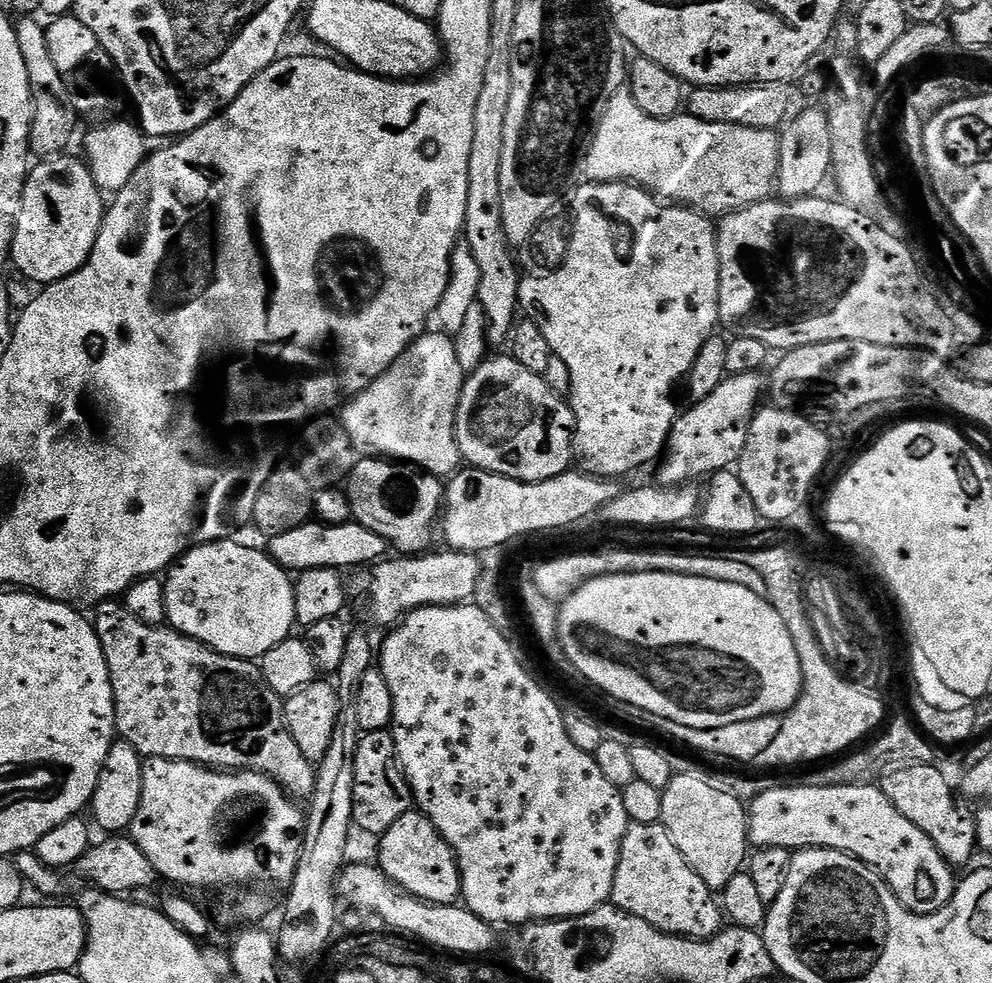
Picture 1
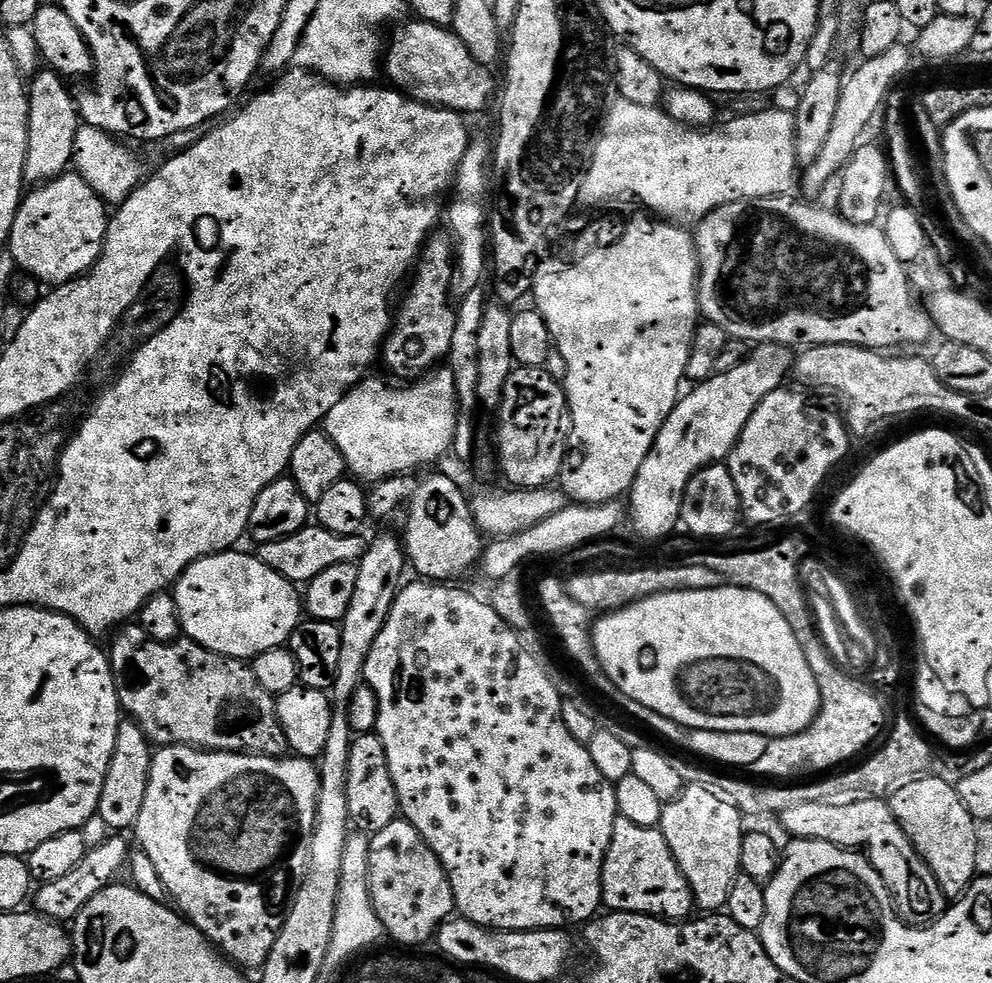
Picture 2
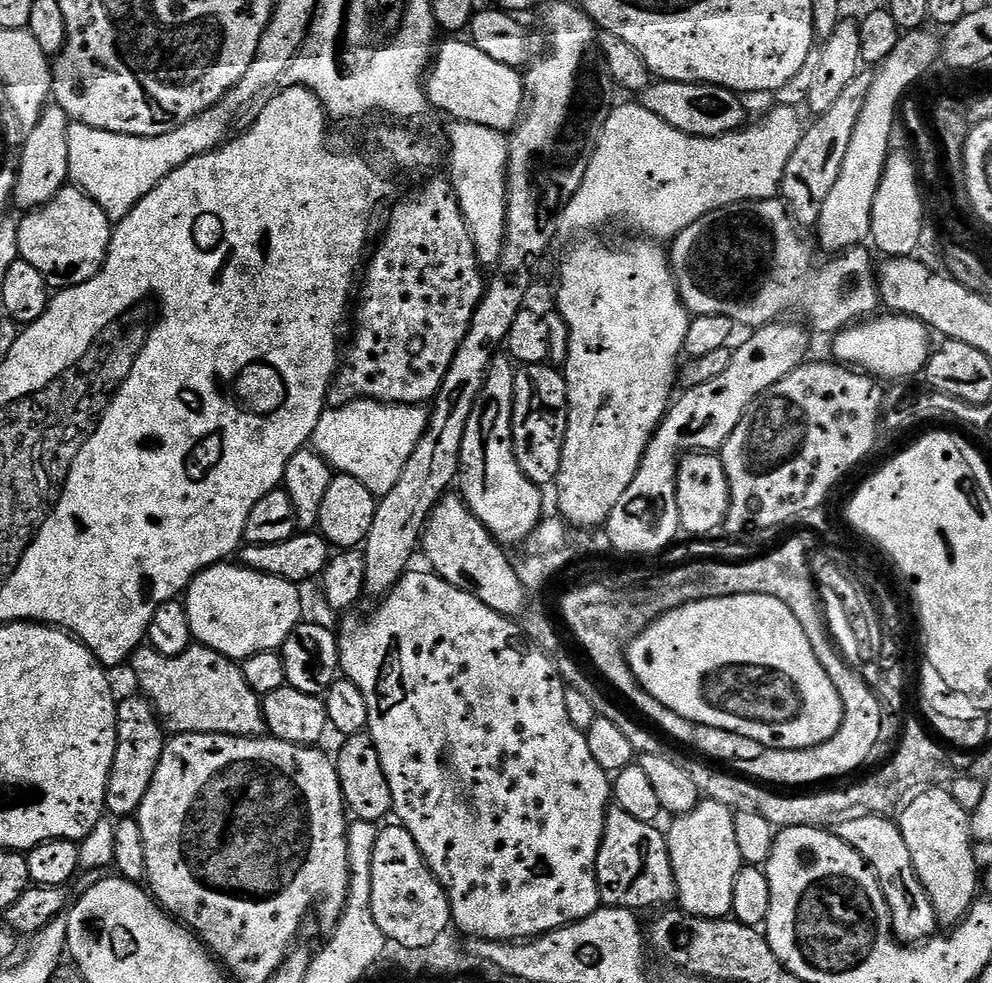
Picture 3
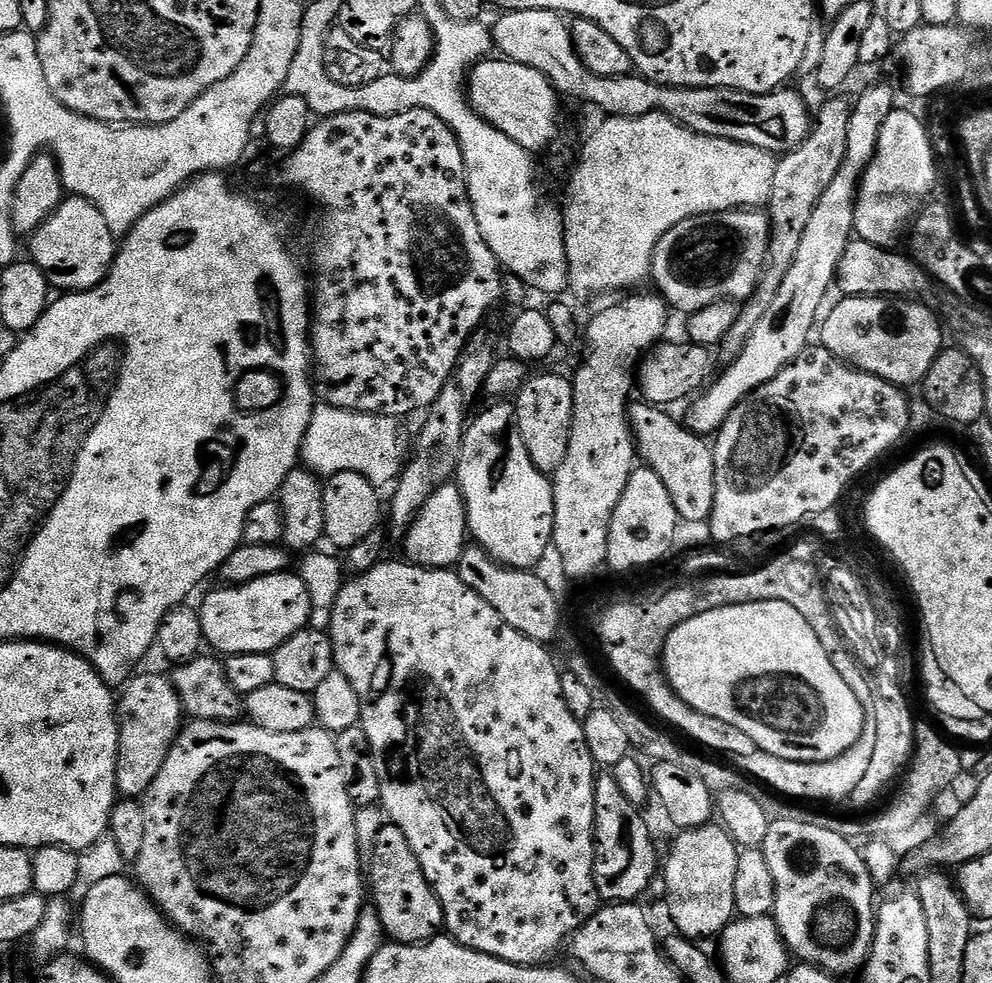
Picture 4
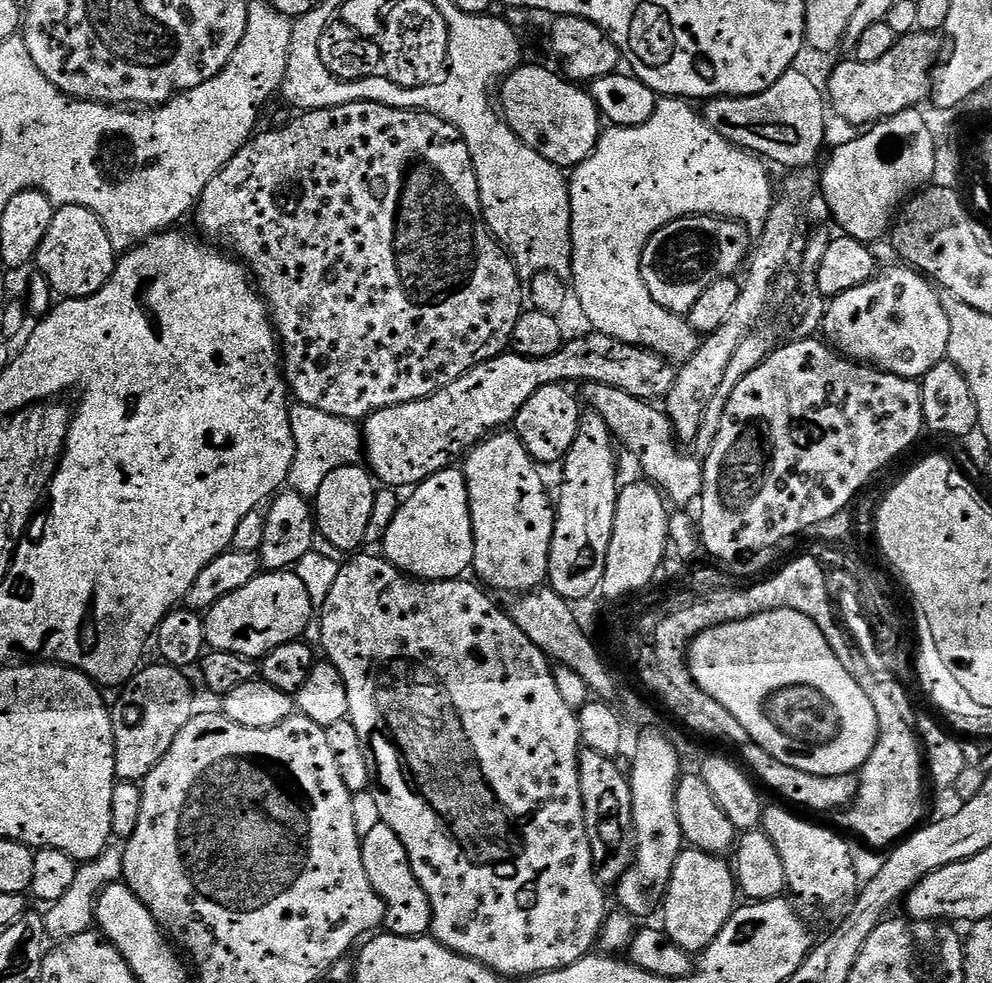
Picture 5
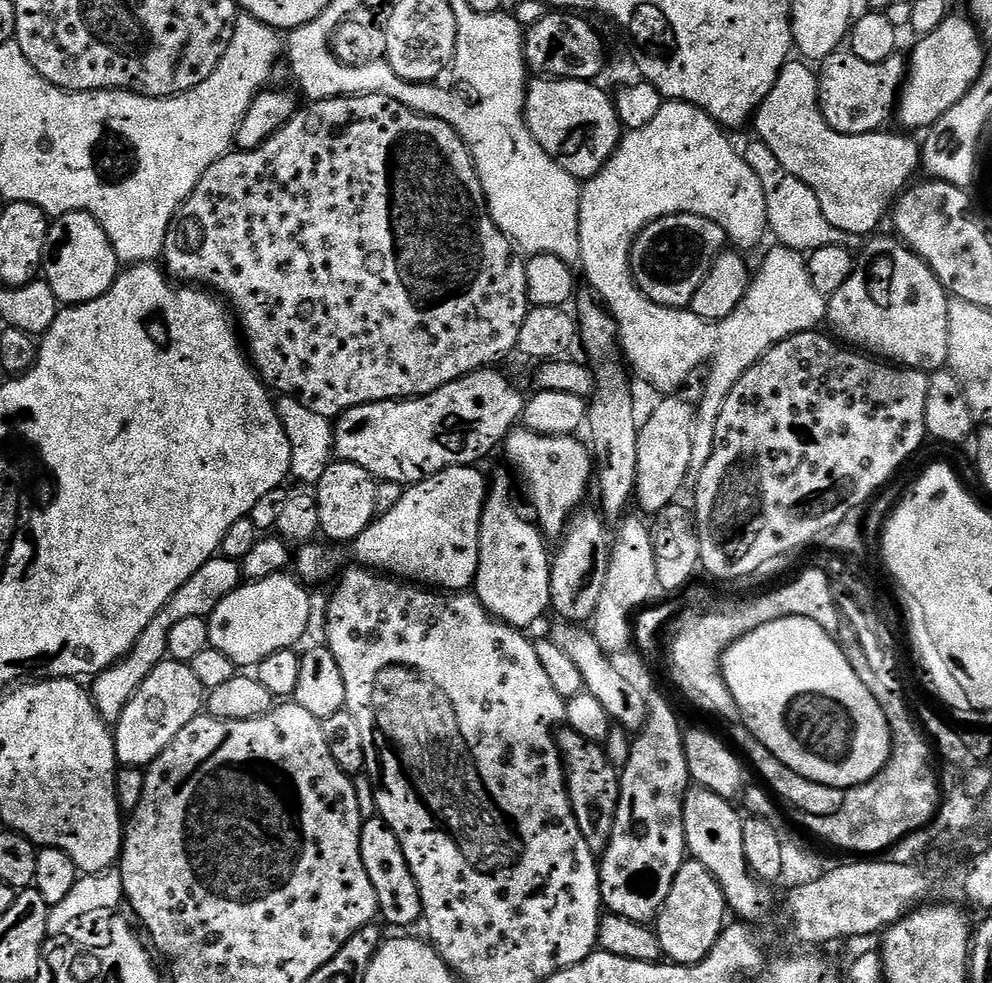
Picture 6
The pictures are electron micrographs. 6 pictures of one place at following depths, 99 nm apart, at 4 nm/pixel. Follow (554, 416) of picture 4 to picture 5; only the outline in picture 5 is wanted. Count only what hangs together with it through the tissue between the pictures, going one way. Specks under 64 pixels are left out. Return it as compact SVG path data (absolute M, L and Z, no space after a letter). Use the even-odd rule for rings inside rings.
M563 384L542 386L528 399L526 406L518 410L514 421L514 431L537 465L559 465L568 455L570 446L574 446L574 438L578 434L582 415L582 404L577 393L575 396L572 391L571 387Z

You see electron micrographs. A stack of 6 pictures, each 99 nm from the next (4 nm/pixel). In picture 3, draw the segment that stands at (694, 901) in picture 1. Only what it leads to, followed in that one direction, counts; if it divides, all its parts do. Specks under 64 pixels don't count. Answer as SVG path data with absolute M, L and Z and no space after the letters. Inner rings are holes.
M609 807L604 837L596 859L596 881L601 905L609 908L652 908L671 901L676 895L674 870L670 866L668 841L656 824L638 822L626 810Z

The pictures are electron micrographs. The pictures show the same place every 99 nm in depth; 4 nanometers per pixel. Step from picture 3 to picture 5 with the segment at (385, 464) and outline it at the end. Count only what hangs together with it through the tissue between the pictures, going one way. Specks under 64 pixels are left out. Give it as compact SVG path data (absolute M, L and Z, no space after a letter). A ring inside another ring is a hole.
M297 403L292 408L292 433L294 434L294 462L288 475L291 491L300 496L314 498L324 479L342 466L360 464L365 455L364 438L359 423L314 410L314 406Z

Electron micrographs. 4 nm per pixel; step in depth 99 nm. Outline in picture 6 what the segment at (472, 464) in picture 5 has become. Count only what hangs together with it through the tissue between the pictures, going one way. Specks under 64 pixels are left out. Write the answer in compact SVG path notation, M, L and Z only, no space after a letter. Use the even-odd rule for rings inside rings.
M507 471L500 472L496 477L491 477L490 487L488 494L484 502L484 509L482 510L482 518L480 519L480 549L478 550L478 570L476 571L476 583L474 585L474 595L482 602L482 606L485 610L496 619L501 620L503 624L508 624L511 628L518 628L521 630L528 630L535 620L540 620L544 616L544 611L547 613L552 606L552 595L550 594L550 582L552 581L552 560L550 559L550 552L548 556L548 548L546 543L546 537L539 527L531 519L527 520L526 517L520 513L520 508L516 505L516 500L512 497L512 484L514 480Z

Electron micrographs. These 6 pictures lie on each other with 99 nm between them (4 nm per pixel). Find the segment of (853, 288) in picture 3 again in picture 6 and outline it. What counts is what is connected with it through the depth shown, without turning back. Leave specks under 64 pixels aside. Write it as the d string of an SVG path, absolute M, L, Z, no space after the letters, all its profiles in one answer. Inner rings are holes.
M685 212L664 216L641 230L632 247L632 276L637 286L655 304L667 308L687 309L698 286L706 278L712 263L725 251L726 237L722 226L710 218Z

